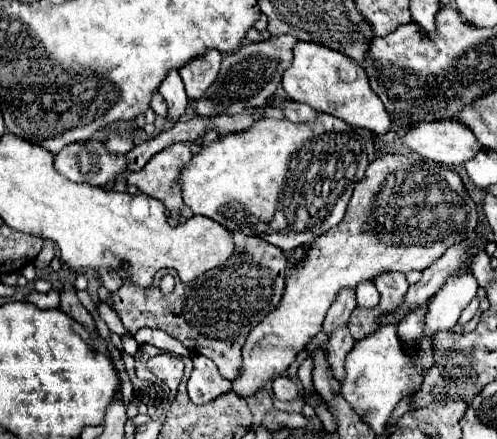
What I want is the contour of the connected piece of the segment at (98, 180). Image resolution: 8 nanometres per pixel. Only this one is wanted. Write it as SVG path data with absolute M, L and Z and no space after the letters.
M79 141L71 143L55 155L55 169L63 177L75 183L89 183L89 185L105 185L115 179L127 161L125 157L115 157L105 151L103 143L99 141Z

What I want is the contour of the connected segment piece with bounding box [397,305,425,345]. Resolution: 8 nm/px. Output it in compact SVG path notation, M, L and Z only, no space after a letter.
M425 305L419 307L417 311L409 313L409 317L405 317L405 321L401 321L397 325L397 331L399 331L399 337L405 341L405 343L413 343L417 341L421 335L423 335L423 315L425 315Z

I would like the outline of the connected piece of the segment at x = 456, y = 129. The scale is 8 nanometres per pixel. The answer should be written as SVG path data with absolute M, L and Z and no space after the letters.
M419 121L405 131L403 145L443 165L463 165L481 147L469 127L459 121Z

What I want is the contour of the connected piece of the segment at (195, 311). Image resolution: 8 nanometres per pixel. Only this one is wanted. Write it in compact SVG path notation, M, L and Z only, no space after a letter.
M231 231L235 253L219 265L201 273L201 277L189 283L175 283L171 295L161 295L159 279L163 273L157 273L153 287L141 289L139 285L123 285L111 295L113 309L121 317L127 333L135 335L141 327L153 327L169 333L179 339L191 353L209 357L219 373L233 381L239 371L241 347L249 331L273 309L277 309L283 291L285 291L285 271L287 257L275 245L269 245L257 235L245 235L241 231Z

